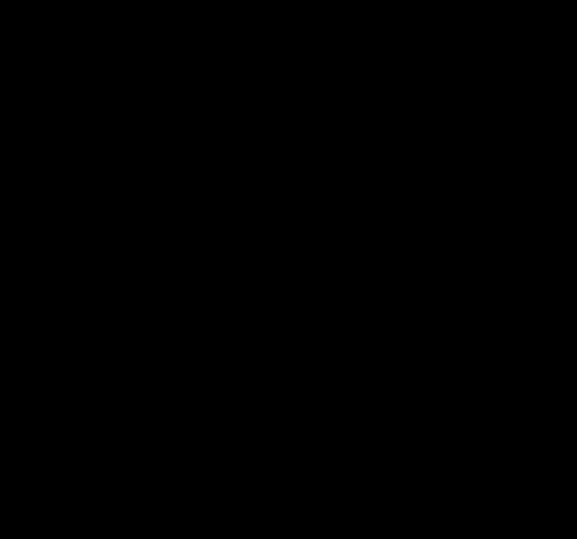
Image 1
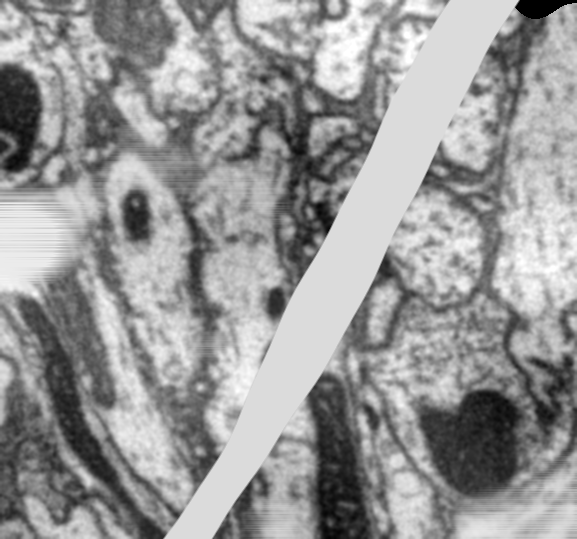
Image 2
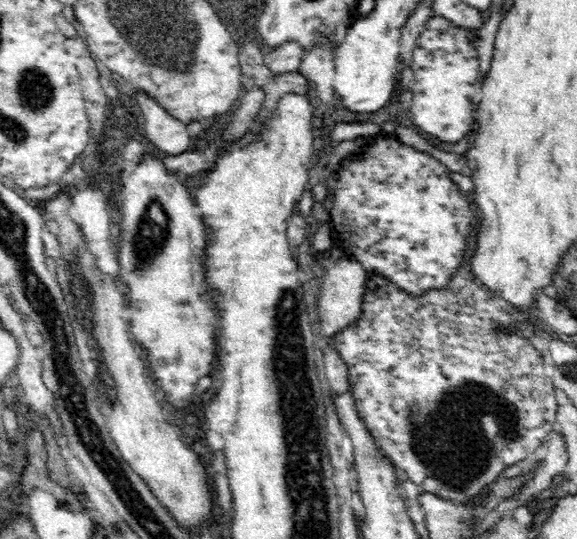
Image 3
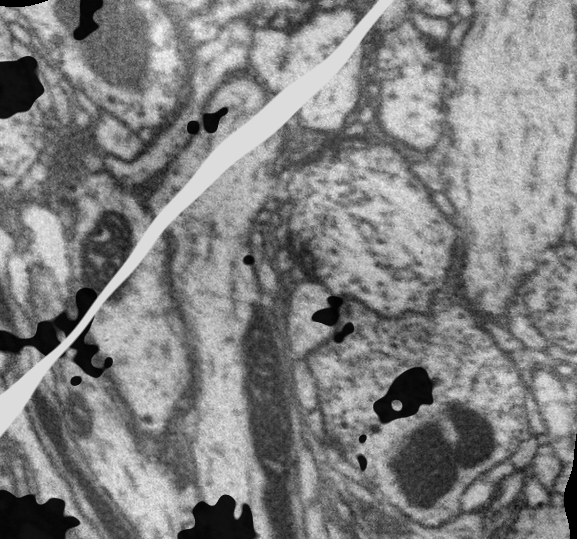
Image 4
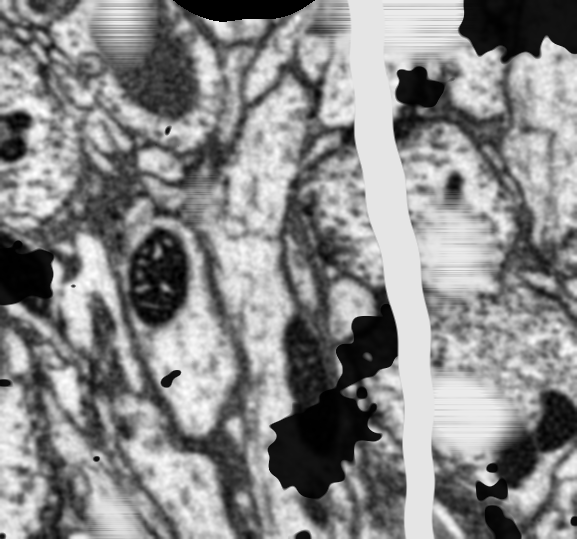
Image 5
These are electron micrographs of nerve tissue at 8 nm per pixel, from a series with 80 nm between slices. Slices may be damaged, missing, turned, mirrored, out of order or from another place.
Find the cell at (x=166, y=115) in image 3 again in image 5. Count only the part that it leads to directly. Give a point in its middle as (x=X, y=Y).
(x=153, y=160)

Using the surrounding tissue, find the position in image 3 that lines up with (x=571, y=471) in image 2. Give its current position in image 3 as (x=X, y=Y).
(x=550, y=461)

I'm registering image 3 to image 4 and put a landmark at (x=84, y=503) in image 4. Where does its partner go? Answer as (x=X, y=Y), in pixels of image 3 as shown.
(x=97, y=477)

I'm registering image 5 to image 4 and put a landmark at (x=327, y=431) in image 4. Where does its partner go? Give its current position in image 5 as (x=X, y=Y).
(x=383, y=418)

